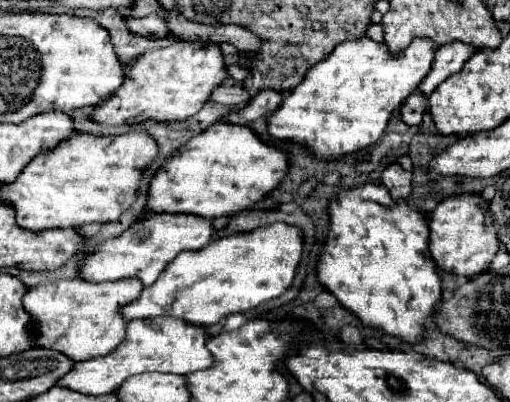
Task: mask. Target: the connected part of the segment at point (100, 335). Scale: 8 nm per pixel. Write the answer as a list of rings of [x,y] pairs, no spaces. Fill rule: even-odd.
[[[80,278],[74,280],[56,280],[40,282],[28,288],[22,306],[32,318],[34,326],[34,346],[58,350],[70,360],[90,360],[110,354],[124,338],[126,320],[118,310],[136,300],[142,292],[142,284],[134,278],[116,280],[116,282],[86,282]]]

